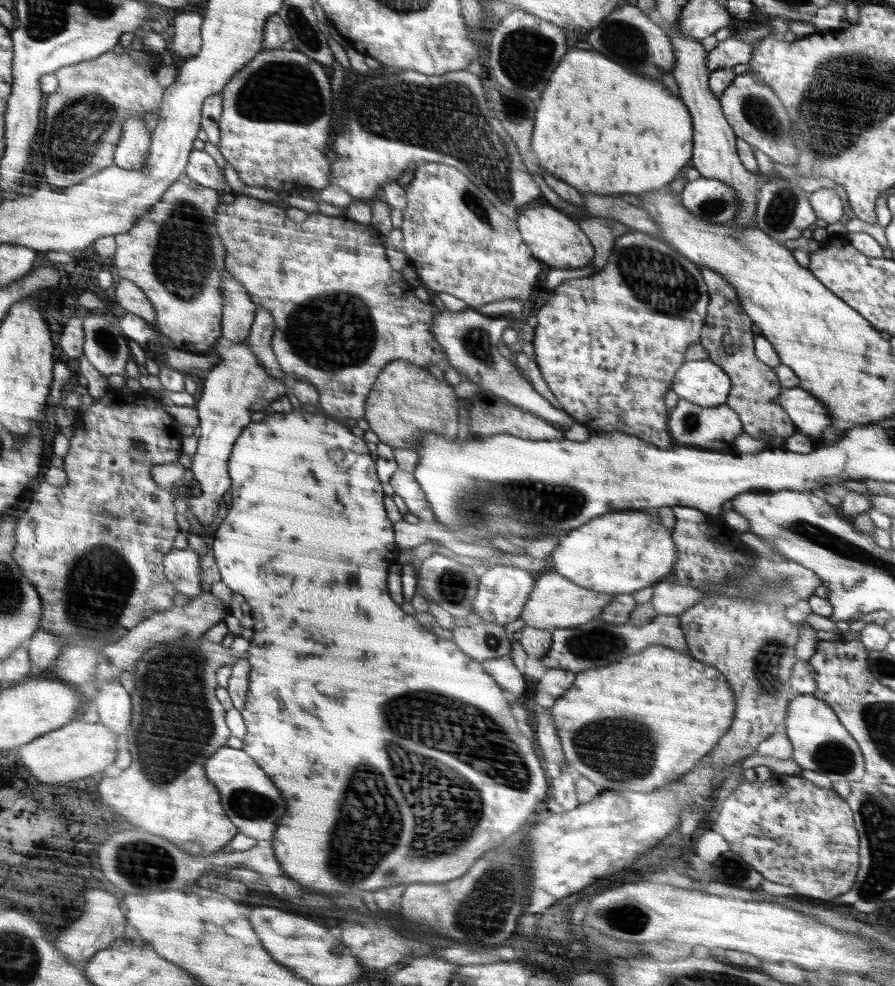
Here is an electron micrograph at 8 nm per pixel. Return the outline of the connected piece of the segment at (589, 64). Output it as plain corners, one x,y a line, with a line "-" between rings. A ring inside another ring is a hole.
580,46
570,48
564,58
560,59
560,64
557,64
557,66
558,68
554,70
546,90
542,91
540,98
536,101
538,104
533,126
531,150
538,158
540,170
546,170
552,176
556,176
558,180
564,180
566,184
572,184
582,194
592,192
592,194
602,194
602,196
606,196
606,194
624,194
624,192
638,194
638,192
646,192
646,190
652,190
652,188
662,188
676,178
678,170
682,166
686,166
690,156
694,155
694,121
690,112
688,112
688,107
683,103
683,100
678,98
678,95
670,94
670,91
662,86
660,82
654,82
650,78
642,78
638,74
632,74
626,68
622,68
620,64
606,58
604,54
594,52
594,50
586,50
586,48
580,48

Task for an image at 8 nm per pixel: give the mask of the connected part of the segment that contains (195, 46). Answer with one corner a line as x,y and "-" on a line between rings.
196,12
180,13
176,17
176,35
168,50
177,60
194,58
202,50
202,24
203,17

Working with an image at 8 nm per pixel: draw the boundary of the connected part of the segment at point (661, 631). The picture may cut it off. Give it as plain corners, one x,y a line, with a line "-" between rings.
598,615
590,623
578,627
560,628
552,630
552,645
550,651
540,658
547,669
562,669
578,674
582,670
602,668
608,664
614,664
626,656
636,655
650,646
660,645
670,649
689,654
687,641
683,630
680,630
678,615
657,615
649,624
642,627
631,624
608,624

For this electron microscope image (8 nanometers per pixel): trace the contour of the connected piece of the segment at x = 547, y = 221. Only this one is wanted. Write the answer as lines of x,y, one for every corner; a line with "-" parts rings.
551,205
525,210
516,223
522,233
523,241
532,249
536,258
543,260
544,264
548,264
552,269
583,268
595,258
593,244
588,242
587,233
578,228
578,224
572,222
568,216
564,216
562,211
558,212

